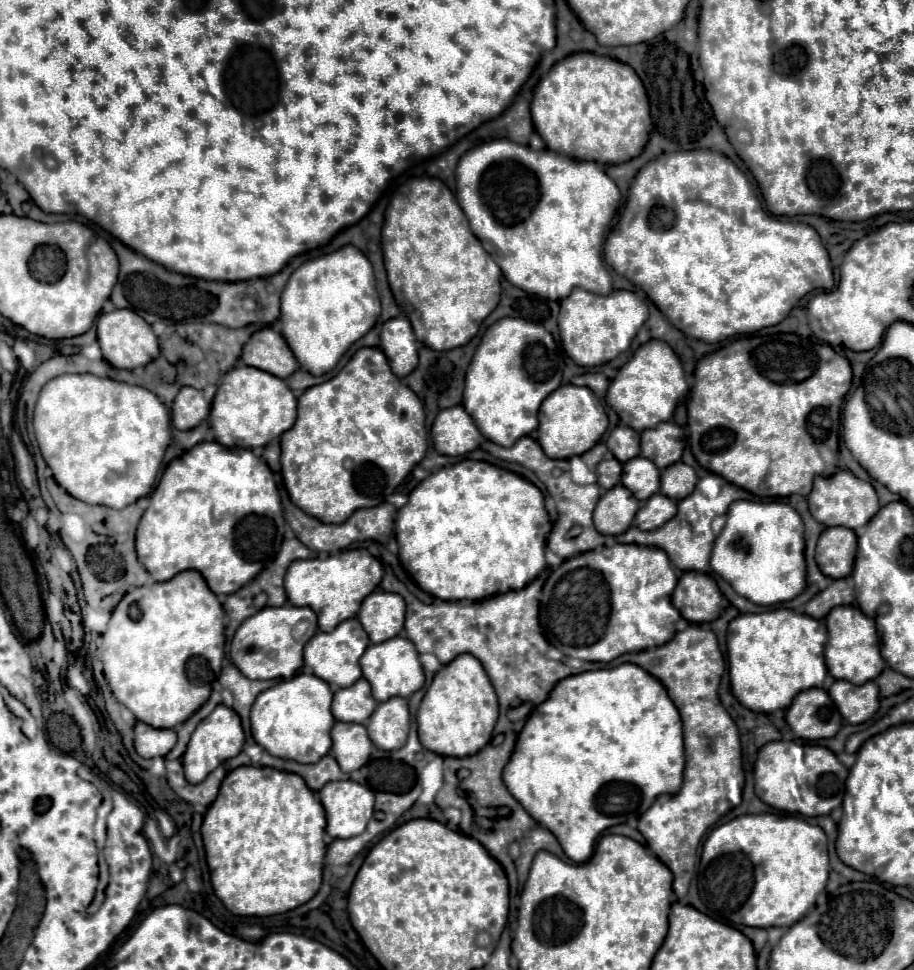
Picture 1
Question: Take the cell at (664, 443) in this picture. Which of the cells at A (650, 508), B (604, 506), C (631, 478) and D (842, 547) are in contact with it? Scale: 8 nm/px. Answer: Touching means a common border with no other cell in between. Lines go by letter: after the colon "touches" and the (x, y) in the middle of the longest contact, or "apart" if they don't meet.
A: apart
B: apart
C: touches (650, 459)
D: apart

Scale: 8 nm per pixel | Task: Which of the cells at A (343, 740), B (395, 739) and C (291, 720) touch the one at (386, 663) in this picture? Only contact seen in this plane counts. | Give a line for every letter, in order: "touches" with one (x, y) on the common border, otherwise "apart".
A: apart
B: touches (392, 697)
C: apart

